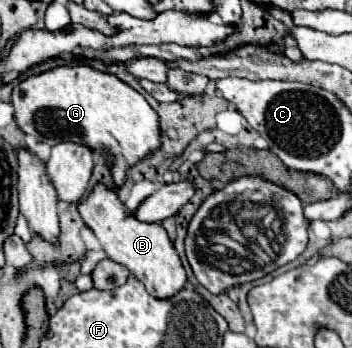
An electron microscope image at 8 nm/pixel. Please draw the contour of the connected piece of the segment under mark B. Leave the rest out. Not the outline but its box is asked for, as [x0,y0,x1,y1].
[77,183,187,297]

